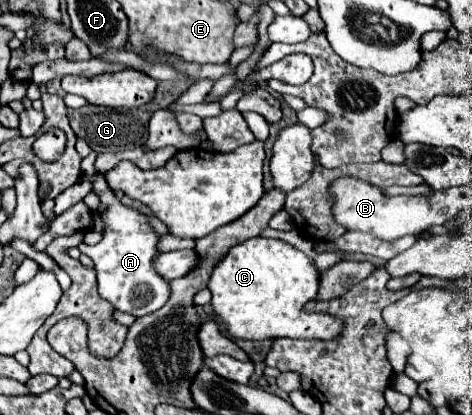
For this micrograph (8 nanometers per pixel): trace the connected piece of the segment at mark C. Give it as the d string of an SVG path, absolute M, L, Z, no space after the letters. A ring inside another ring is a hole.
M253 237L231 247L229 253L213 267L209 279L209 291L213 295L211 307L213 313L225 321L229 333L237 339L277 339L283 335L293 339L333 339L341 331L341 319L325 313L307 313L303 309L307 301L315 299L317 283L319 273L305 253L281 239Z

